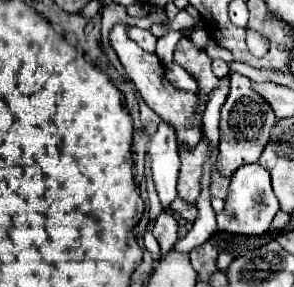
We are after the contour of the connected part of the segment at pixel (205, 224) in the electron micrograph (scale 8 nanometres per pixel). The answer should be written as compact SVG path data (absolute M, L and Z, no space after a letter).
M204 163L204 175L202 175L202 191L200 191L200 199L196 201L198 207L198 217L192 223L192 229L188 231L188 235L184 239L180 239L174 247L178 251L186 251L190 253L194 247L200 247L202 243L206 243L214 233L216 233L216 215L214 209L210 205L210 195L208 195L208 183L210 183L210 175L212 175L212 163Z

